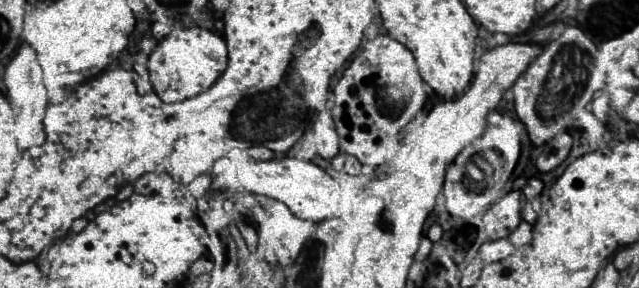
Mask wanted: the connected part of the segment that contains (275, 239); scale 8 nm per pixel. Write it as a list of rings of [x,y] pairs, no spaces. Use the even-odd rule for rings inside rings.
[[[277,200],[267,202],[265,216],[265,222],[259,226],[259,236],[267,236],[279,264],[289,266],[303,244],[315,234],[315,222],[293,216],[291,210]]]

